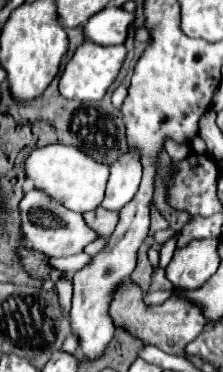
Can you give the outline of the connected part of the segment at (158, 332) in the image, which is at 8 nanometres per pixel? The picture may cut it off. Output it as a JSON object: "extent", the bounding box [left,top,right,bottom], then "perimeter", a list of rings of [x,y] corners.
{"extent":[109,280,205,356],"perimeter":[[[125,280],[117,286],[109,304],[109,316],[113,318],[115,328],[123,328],[131,336],[139,338],[143,344],[153,344],[163,352],[175,356],[183,356],[185,344],[195,340],[205,328],[205,318],[201,316],[201,312],[197,312],[193,304],[185,304],[185,300],[177,300],[177,296],[161,306],[147,306],[143,302],[143,290],[135,286],[133,280]]]}

